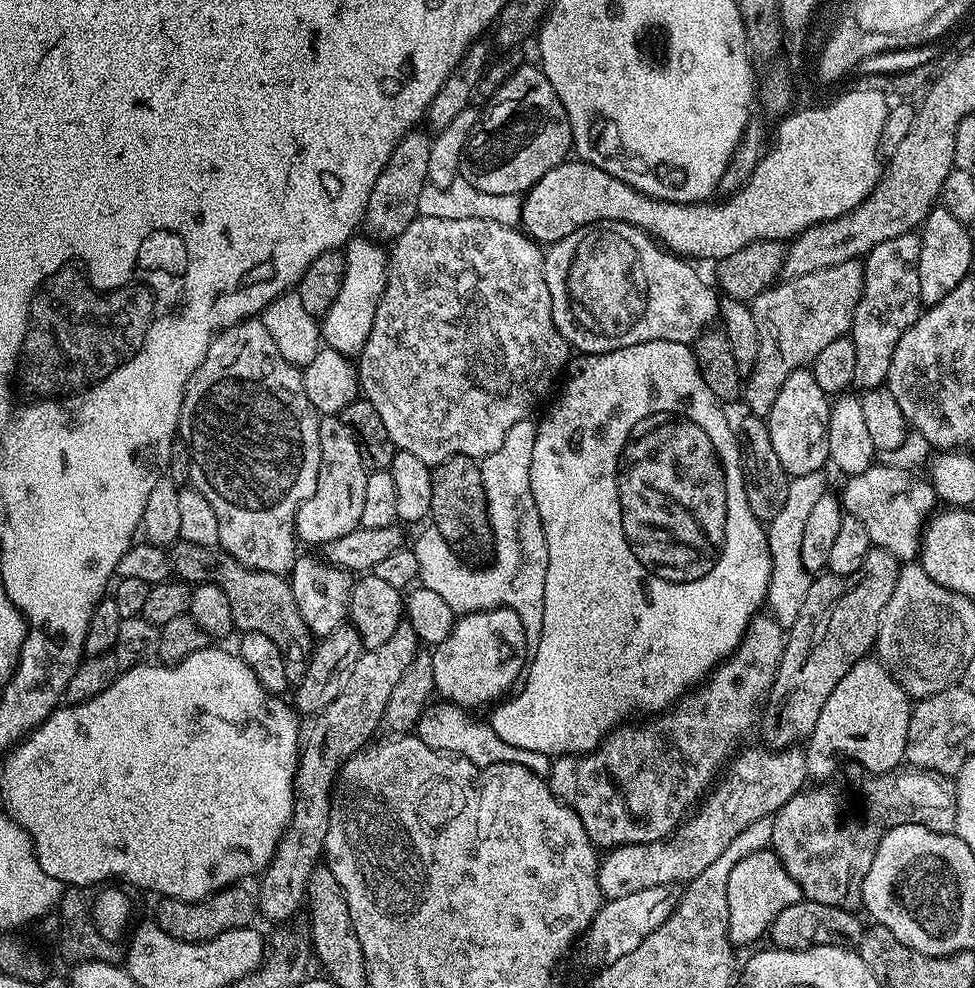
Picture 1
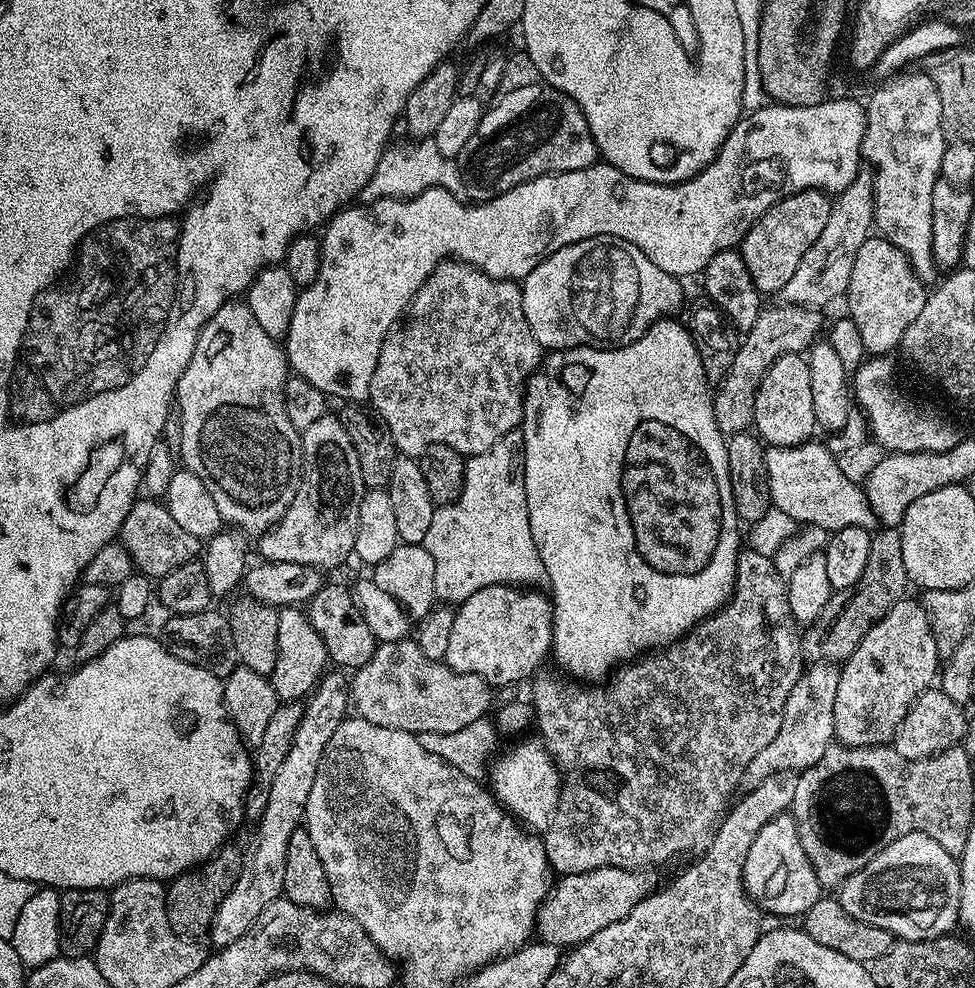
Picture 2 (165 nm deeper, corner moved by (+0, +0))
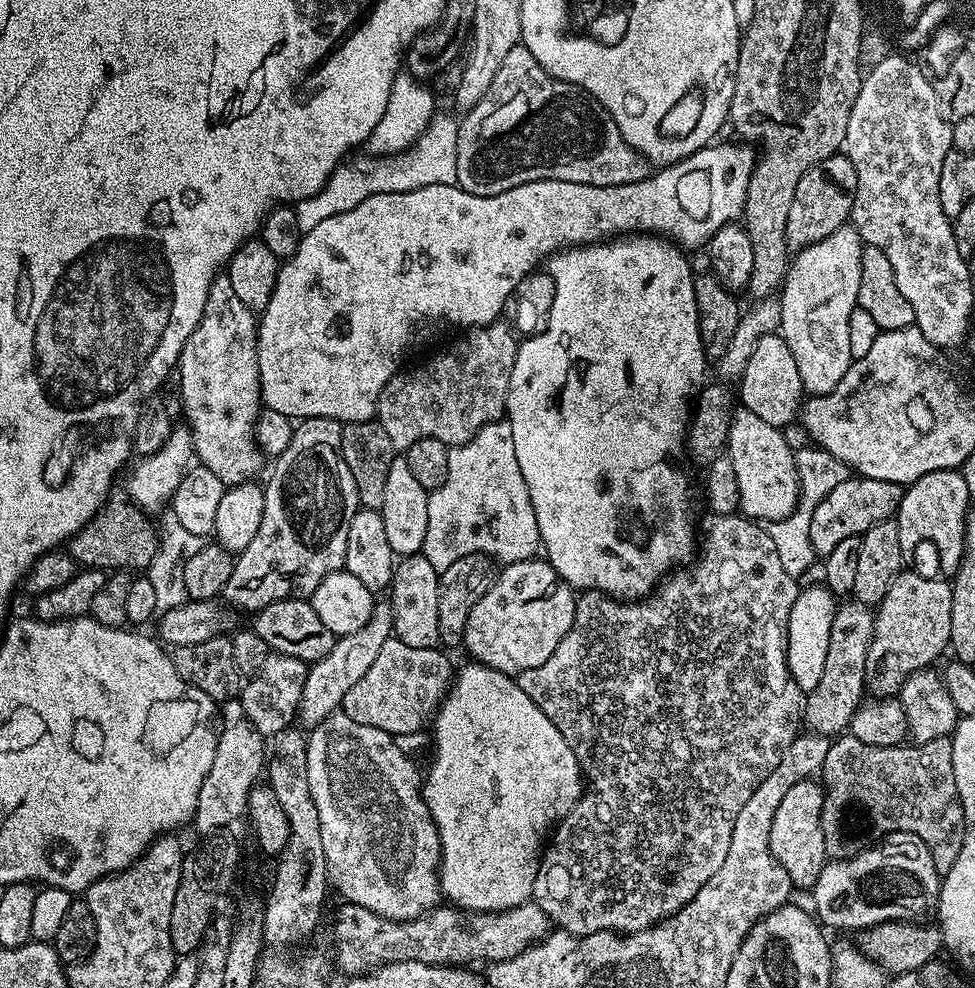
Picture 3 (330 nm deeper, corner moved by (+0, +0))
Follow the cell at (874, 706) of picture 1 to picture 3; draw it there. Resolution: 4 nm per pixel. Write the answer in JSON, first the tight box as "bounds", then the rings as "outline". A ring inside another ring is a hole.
{"bounds":[864,571,951,698],"outline":[[[901,571],[894,578],[890,590],[886,590],[886,598],[882,598],[874,612],[864,687],[876,698],[895,697],[910,674],[935,665],[932,663],[950,648],[951,583],[944,578],[935,580],[932,576],[908,571]]]}

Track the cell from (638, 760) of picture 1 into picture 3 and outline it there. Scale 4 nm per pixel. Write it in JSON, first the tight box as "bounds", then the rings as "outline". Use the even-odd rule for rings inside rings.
{"bounds":[515,514,806,936],"outline":[[[708,514],[705,517],[704,524],[702,520],[702,539],[698,544],[698,555],[693,559],[692,563],[685,564],[669,572],[656,585],[654,595],[651,598],[644,598],[639,602],[629,602],[617,600],[615,596],[608,596],[604,592],[581,591],[576,597],[574,622],[570,626],[566,638],[562,638],[562,642],[558,642],[558,647],[555,648],[554,654],[550,654],[550,658],[546,658],[546,662],[542,662],[542,666],[534,666],[534,670],[522,670],[515,677],[516,684],[522,686],[522,690],[536,703],[538,710],[542,710],[542,714],[546,714],[546,718],[550,718],[550,722],[554,722],[554,726],[558,726],[562,738],[566,738],[570,750],[574,750],[576,760],[581,766],[588,766],[588,764],[629,764],[629,768],[614,769],[612,776],[605,778],[604,788],[602,785],[596,784],[593,786],[592,792],[591,788],[585,791],[582,796],[582,807],[573,808],[571,814],[565,816],[556,825],[546,847],[543,849],[540,858],[540,869],[536,871],[536,881],[532,891],[534,903],[547,914],[549,921],[559,931],[568,932],[571,936],[585,936],[595,932],[618,932],[621,934],[640,932],[644,928],[651,928],[653,924],[659,924],[660,921],[678,911],[679,908],[684,908],[690,898],[694,898],[694,894],[706,882],[710,882],[710,878],[714,878],[714,874],[718,874],[718,870],[722,867],[722,862],[726,862],[726,850],[730,850],[730,834],[734,834],[734,818],[738,818],[738,810],[742,810],[742,806],[746,806],[747,800],[750,799],[750,794],[754,794],[754,790],[759,784],[766,782],[766,774],[773,772],[774,766],[778,766],[778,762],[782,762],[782,754],[786,750],[786,746],[790,746],[790,742],[794,742],[794,738],[802,728],[802,705],[806,696],[805,693],[801,692],[799,686],[795,684],[794,678],[791,677],[791,672],[787,666],[787,650],[785,648],[787,642],[787,618],[798,593],[797,577],[786,574],[785,568],[782,567],[782,561],[778,558],[778,549],[775,548],[774,542],[770,539],[768,529],[763,523],[750,520],[743,514],[734,516],[713,516]]]}

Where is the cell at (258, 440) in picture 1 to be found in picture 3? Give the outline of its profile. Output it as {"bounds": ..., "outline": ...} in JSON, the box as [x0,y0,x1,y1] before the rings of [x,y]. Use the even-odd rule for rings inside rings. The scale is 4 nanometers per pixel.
{"bounds":[178,274,266,486],"outline":[[[218,274],[214,278],[214,282],[210,286],[210,294],[206,294],[206,306],[202,318],[198,322],[198,326],[194,330],[194,334],[190,334],[190,338],[186,342],[186,346],[180,355],[178,365],[178,376],[180,372],[180,381],[178,387],[180,390],[180,403],[182,405],[183,415],[188,415],[186,421],[187,427],[190,429],[190,439],[194,449],[194,456],[197,456],[199,463],[205,468],[209,468],[214,474],[218,474],[218,478],[225,486],[233,484],[247,484],[257,479],[256,475],[264,468],[266,457],[260,445],[256,442],[256,420],[260,417],[262,411],[262,401],[260,398],[260,371],[258,370],[258,350],[256,349],[256,330],[258,327],[257,313],[249,310],[243,302],[238,299],[238,294],[234,294],[234,285],[230,283],[227,274]]]}

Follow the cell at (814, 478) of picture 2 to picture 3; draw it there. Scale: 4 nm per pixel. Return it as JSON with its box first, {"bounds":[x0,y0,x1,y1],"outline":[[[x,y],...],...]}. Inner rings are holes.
{"bounds":[726,406,801,522],"outline":[[[740,406],[733,411],[726,454],[734,462],[740,512],[750,520],[767,522],[786,518],[801,503],[796,458],[781,429]]]}

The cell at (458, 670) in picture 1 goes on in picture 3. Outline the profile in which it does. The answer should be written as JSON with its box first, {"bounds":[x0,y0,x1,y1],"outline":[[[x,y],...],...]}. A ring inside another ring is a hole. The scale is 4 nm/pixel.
{"bounds":[462,558,577,677],"outline":[[[533,558],[503,565],[492,585],[474,603],[462,643],[471,659],[515,677],[522,670],[542,666],[566,638],[576,613],[577,593],[547,559]]]}

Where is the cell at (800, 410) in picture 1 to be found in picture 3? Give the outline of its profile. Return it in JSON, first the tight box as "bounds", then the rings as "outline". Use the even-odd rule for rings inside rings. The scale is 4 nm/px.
{"bounds":[738,334,806,430],"outline":[[[778,334],[762,338],[758,346],[754,346],[754,354],[750,354],[746,362],[746,370],[739,378],[738,387],[738,400],[742,407],[781,430],[799,417],[806,399],[794,354],[790,354],[790,346],[786,346]]]}

